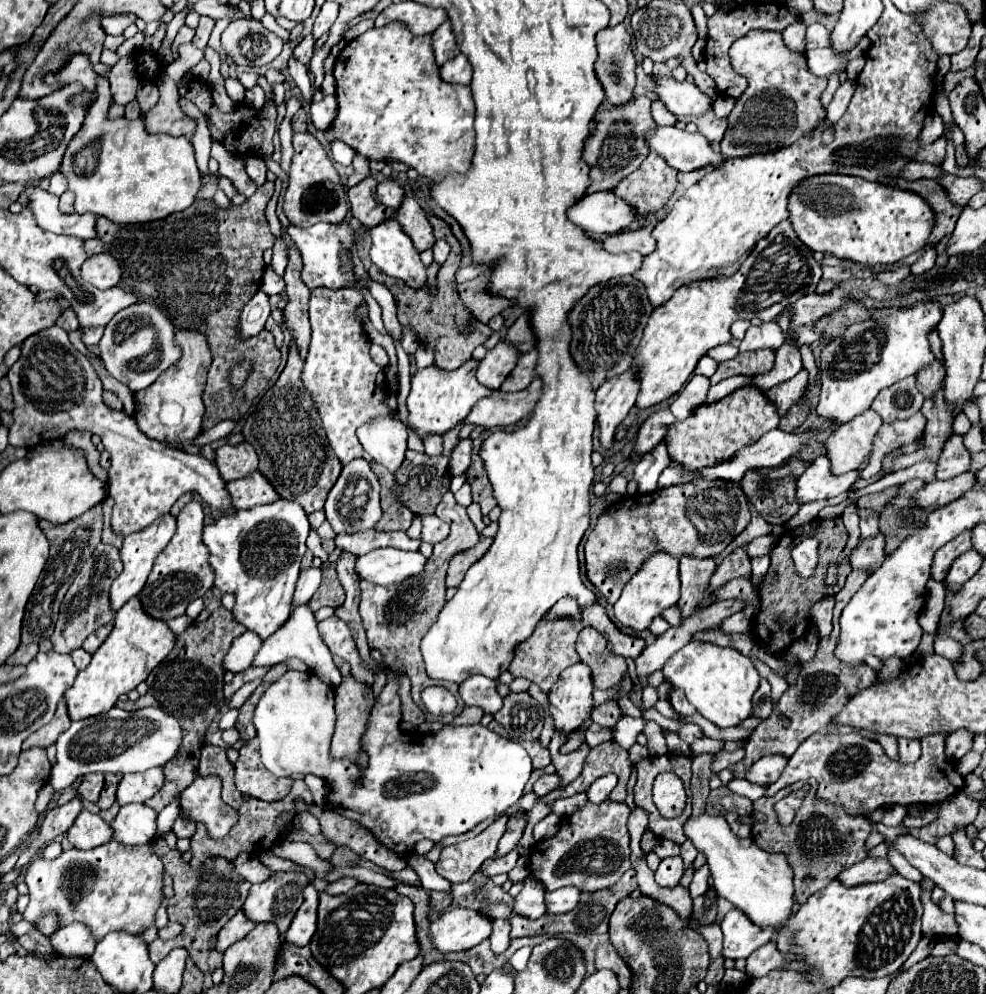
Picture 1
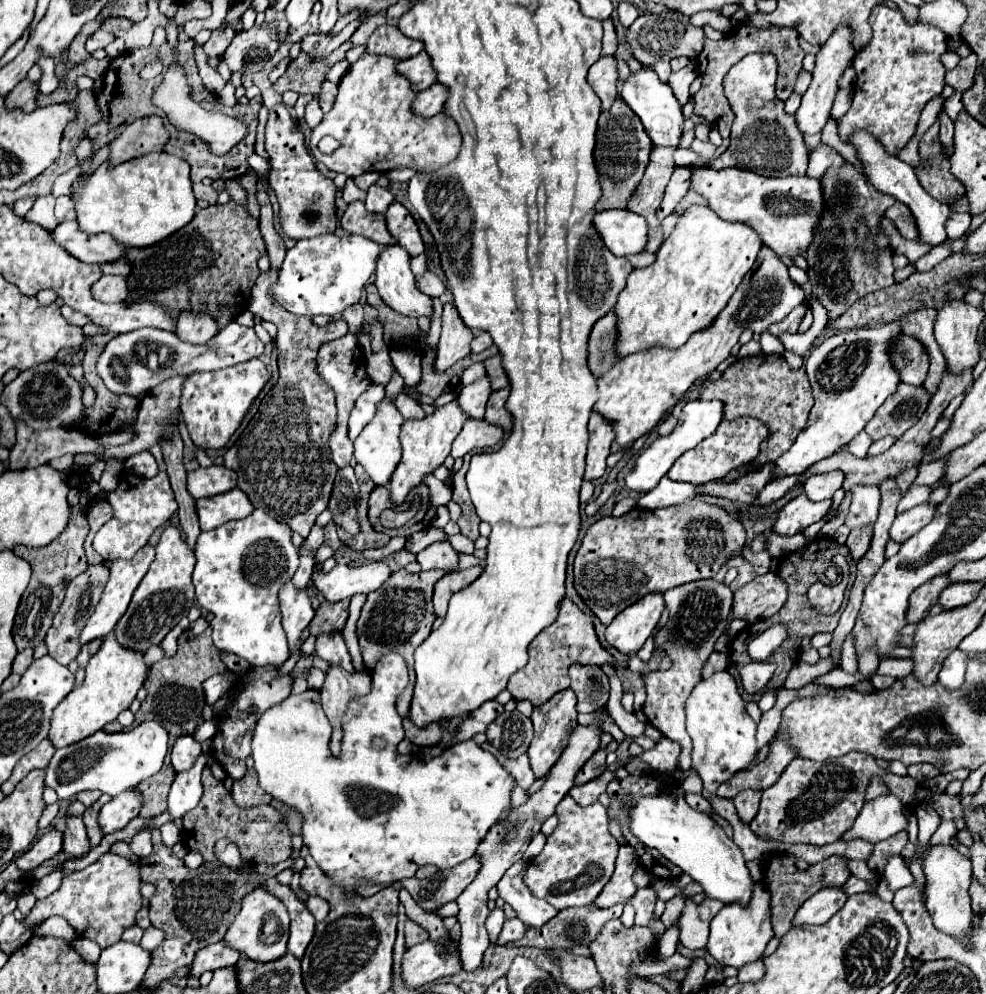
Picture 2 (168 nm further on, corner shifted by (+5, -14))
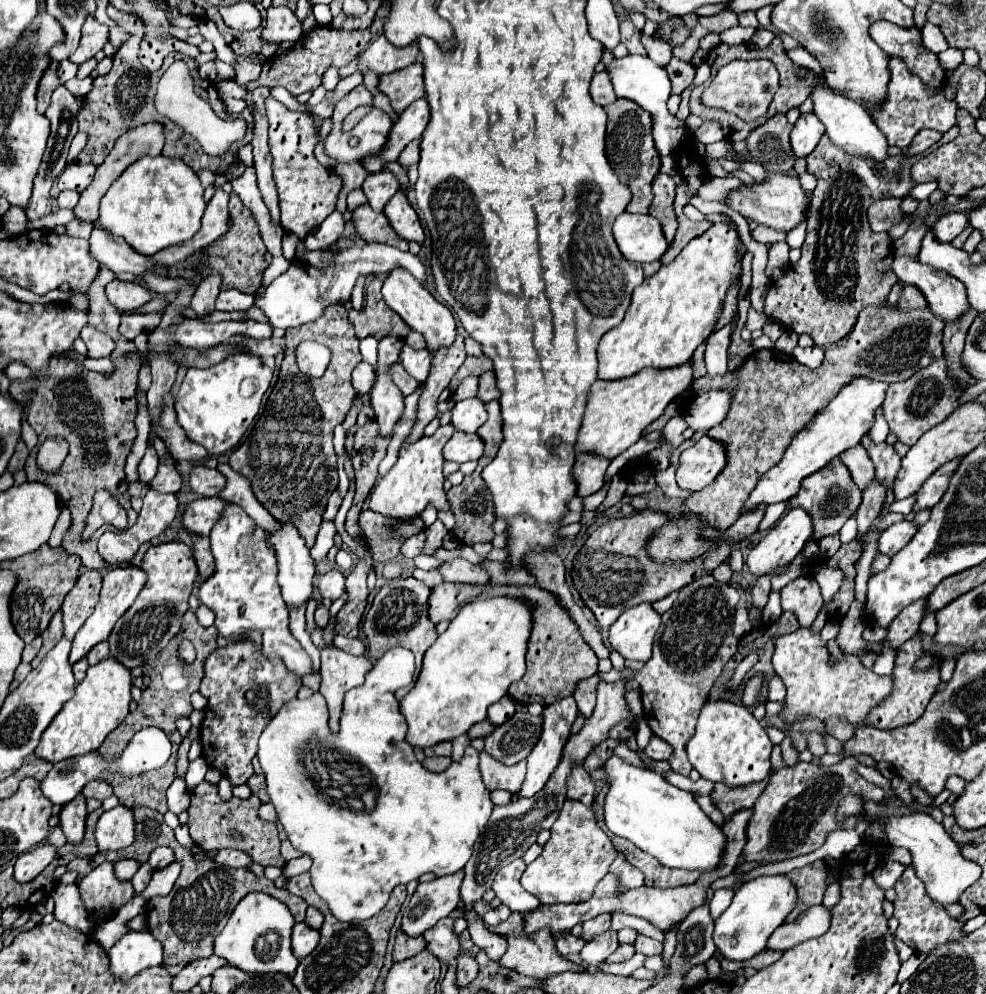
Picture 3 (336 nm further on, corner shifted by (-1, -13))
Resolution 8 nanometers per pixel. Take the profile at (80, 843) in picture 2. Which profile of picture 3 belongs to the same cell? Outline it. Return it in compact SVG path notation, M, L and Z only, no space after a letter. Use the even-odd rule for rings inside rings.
M78 794L74 802L68 802L60 812L60 828L66 834L70 844L80 844L84 838L84 822L86 822L86 798Z

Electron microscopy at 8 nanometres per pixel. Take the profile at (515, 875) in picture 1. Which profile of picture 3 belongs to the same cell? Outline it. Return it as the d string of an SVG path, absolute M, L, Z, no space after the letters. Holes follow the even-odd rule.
M512 912L510 918L506 922L502 922L498 928L490 928L496 934L504 934L508 938L508 950L506 954L499 960L500 966L518 970L524 976L536 976L536 978L550 978L554 974L566 972L566 970L586 970L584 966L578 966L576 962L566 960L554 946L554 938L550 938L550 930L542 928L538 930L538 934L526 934L526 930L522 930L522 914Z

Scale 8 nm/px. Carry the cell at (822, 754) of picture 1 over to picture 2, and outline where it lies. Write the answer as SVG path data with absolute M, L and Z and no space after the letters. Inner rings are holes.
M848 753L836 761L810 761L792 759L782 771L780 779L762 793L758 815L752 819L750 829L758 837L768 837L782 843L810 843L824 845L832 843L846 833L864 805L864 793L872 777L882 777L896 797L902 799L906 807L914 807L914 791L918 781L912 777L898 777L886 773L876 765L876 759L864 753Z

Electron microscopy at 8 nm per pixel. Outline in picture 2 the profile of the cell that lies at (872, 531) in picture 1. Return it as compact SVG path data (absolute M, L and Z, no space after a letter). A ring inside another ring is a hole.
M854 485L852 503L846 517L846 527L860 527L860 523L872 525L880 507L880 489L876 485Z

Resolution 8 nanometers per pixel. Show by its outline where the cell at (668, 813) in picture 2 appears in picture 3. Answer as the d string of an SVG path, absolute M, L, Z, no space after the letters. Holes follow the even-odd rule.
M618 756L606 762L606 770L610 792L606 794L604 818L610 832L628 838L668 868L696 870L700 874L712 874L720 868L726 834L704 814L692 792L672 786L652 770L630 766Z

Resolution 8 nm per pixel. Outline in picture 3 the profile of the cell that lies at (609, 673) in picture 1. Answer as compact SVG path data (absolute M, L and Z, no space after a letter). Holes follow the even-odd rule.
M594 674L594 676L584 678L582 682L578 682L578 686L576 686L576 690L574 690L574 698L576 698L576 702L578 702L578 710L580 710L580 714L584 714L586 718L588 718L588 716L592 714L592 710L594 710L594 704L596 704L596 694L594 694L594 690L596 690L598 682L600 682L600 676Z

